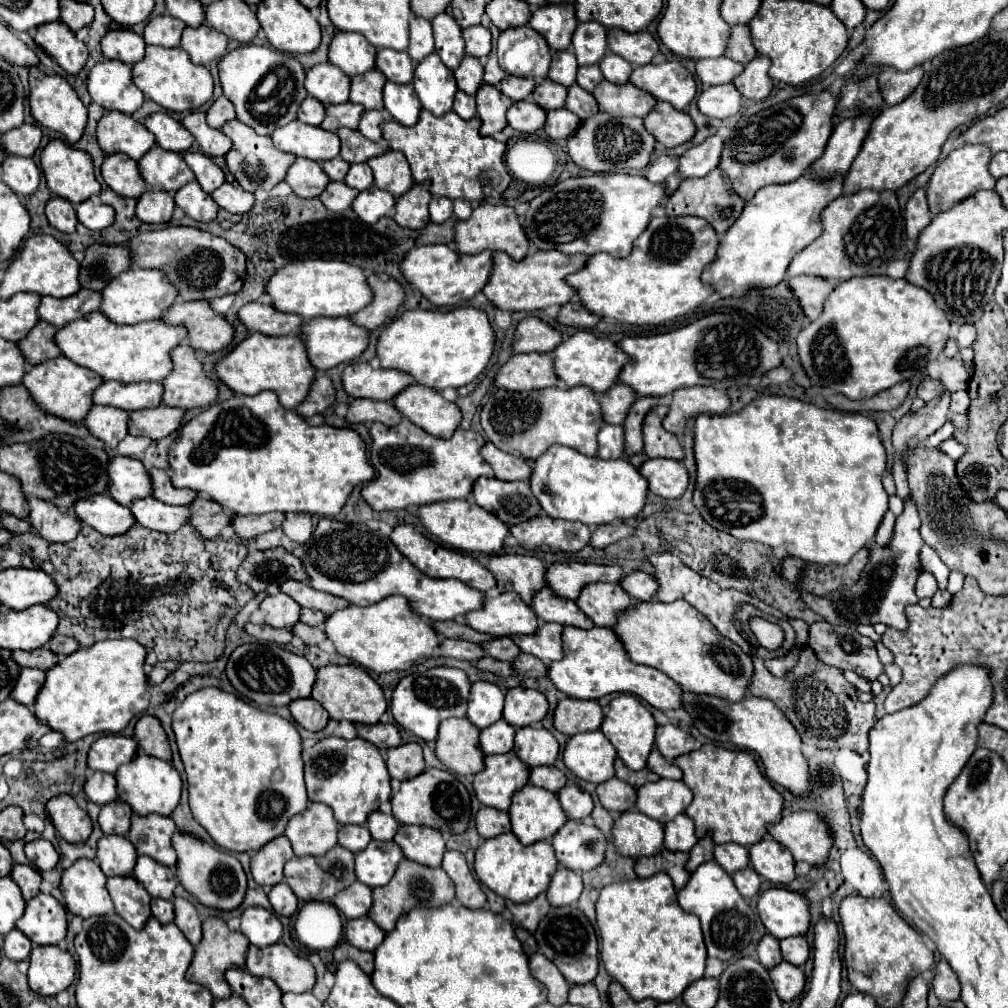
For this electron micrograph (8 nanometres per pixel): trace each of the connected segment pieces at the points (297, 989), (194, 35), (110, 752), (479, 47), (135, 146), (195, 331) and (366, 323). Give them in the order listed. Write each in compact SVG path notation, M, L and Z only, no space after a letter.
M282 942L266 948L250 946L246 970L254 976L266 976L274 980L282 992L302 994L310 992L316 984L314 966L306 958L294 954Z
M206 24L200 28L188 26L182 34L182 48L190 54L194 64L208 66L212 60L220 60L226 54L228 38Z
M108 734L98 738L88 754L88 766L92 770L114 774L122 764L128 764L136 756L138 744L134 738L120 734Z
M472 26L464 30L466 40L466 54L474 58L486 58L492 50L492 36L490 30L484 26Z
M106 112L98 122L98 142L104 154L122 152L140 160L154 144L154 134L124 112Z
M176 302L160 318L166 324L180 324L188 330L188 344L198 352L220 352L232 338L234 328L224 320L224 316L214 314L208 302Z
M370 274L368 286L374 294L372 304L368 304L360 312L352 314L350 320L366 330L374 330L396 316L402 300L404 300L404 292L398 282L388 278L388 274Z

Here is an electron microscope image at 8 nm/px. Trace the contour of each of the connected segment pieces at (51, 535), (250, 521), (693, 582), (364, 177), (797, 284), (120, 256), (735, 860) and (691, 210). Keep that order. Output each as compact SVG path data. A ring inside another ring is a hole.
M28 498L28 522L32 530L48 542L70 542L80 530L80 522L74 520L74 514L64 514L54 504L46 500Z
M272 512L272 514L262 514L262 516L232 516L230 526L234 528L234 534L238 538L252 540L258 534L264 534L282 526L282 520L284 520L282 512Z
M652 554L648 556L648 562L654 566L654 578L658 582L658 590L656 590L656 600L660 602L672 602L676 598L682 598L686 602L690 602L696 610L700 610L716 628L722 636L730 638L736 646L740 646L744 652L750 650L750 644L740 636L740 632L734 628L732 624L732 614L736 612L738 604L751 604L764 613L773 615L775 617L784 617L781 612L776 610L770 605L767 605L763 601L744 594L744 592L738 592L738 590L722 590L716 582L708 582L704 576L700 576L698 572L690 570L688 566L684 566L678 556L674 554Z
M352 164L344 182L356 190L366 190L374 184L374 176L368 164Z
M786 276L786 282L788 288L794 292L794 296L798 298L806 318L816 320L816 316L820 316L822 312L826 296L832 292L832 286L826 280L816 280L812 276L796 276L796 278Z
M92 244L84 252L84 260L80 262L80 286L88 290L100 290L112 276L118 276L120 272L130 268L130 256L124 246L104 246L104 244Z
M720 844L714 848L714 860L728 872L728 874L734 874L738 870L742 870L744 866L750 864L750 858L748 858L748 848L742 846L742 844Z
M716 168L712 170L708 176L704 178L688 178L682 180L678 190L666 200L664 210L668 216L698 216L710 222L710 226L716 230L718 236L724 236L724 232L738 220L742 208L744 208L744 200L740 200L740 196L736 196L736 192L728 190L728 186L724 184L724 174Z

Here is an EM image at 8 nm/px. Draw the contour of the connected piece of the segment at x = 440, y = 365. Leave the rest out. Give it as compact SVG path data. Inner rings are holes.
M454 308L454 310L406 310L396 320L392 320L378 336L376 356L382 368L394 368L410 374L416 384L434 388L442 392L444 388L460 388L470 384L489 363L494 348L494 332L490 328L488 316L476 308Z

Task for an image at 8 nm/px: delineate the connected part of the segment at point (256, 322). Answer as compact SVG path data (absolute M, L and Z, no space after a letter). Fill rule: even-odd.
M250 302L238 310L238 320L250 330L264 336L288 336L300 328L300 316L280 314L270 304Z

